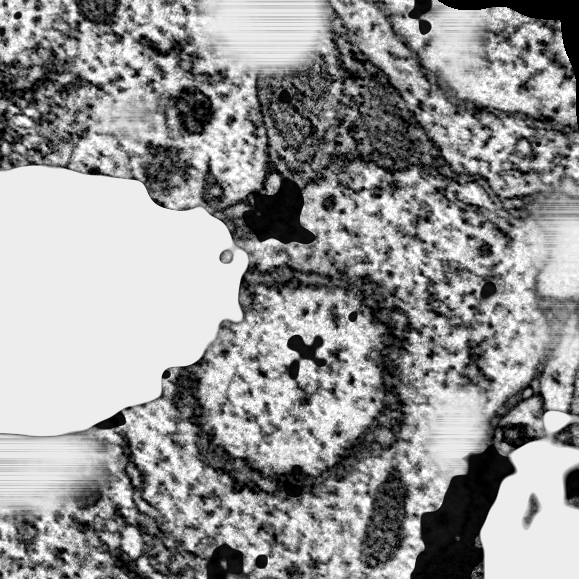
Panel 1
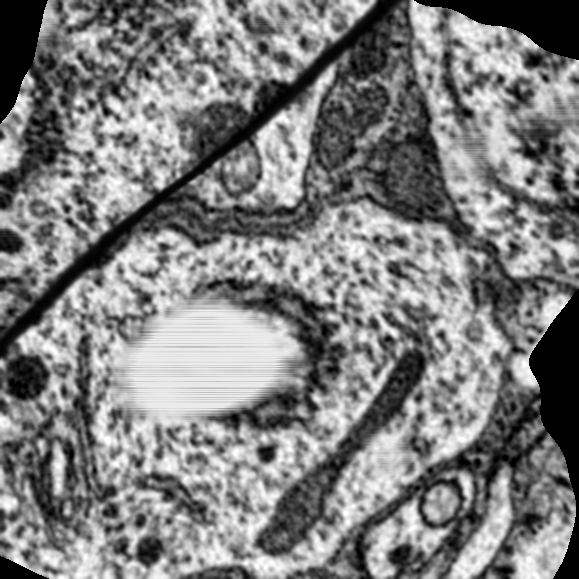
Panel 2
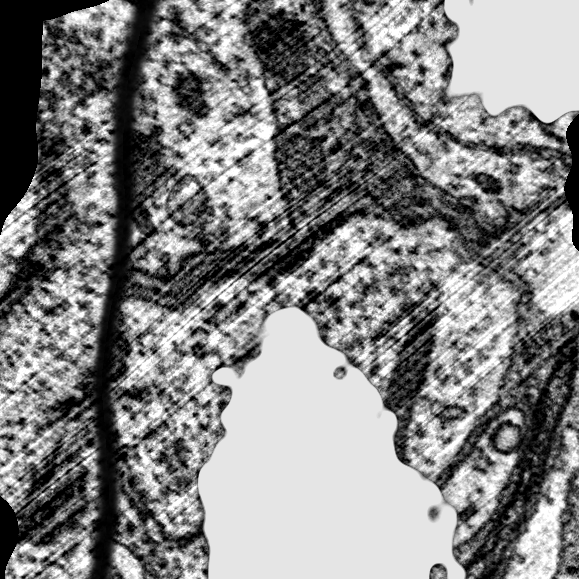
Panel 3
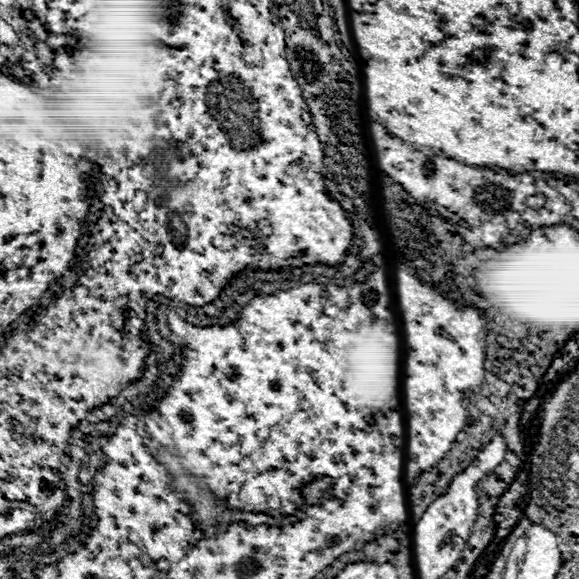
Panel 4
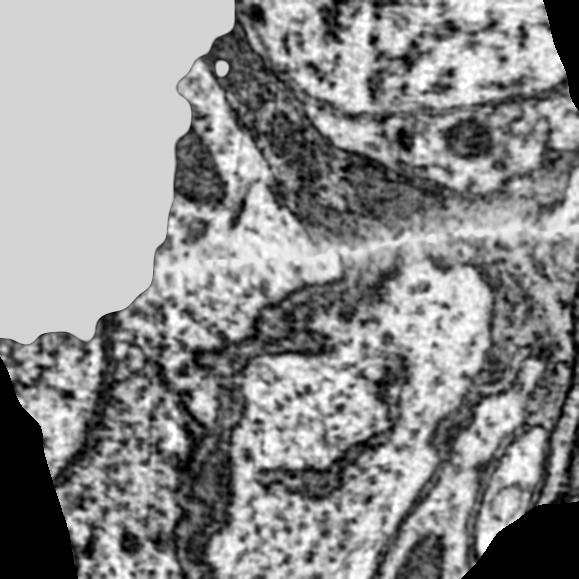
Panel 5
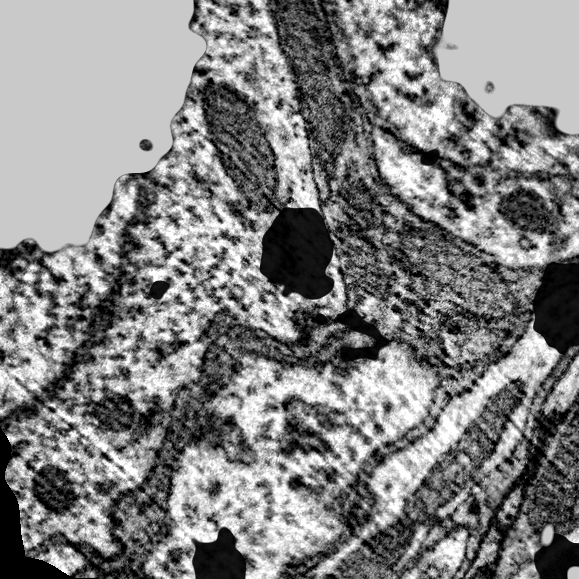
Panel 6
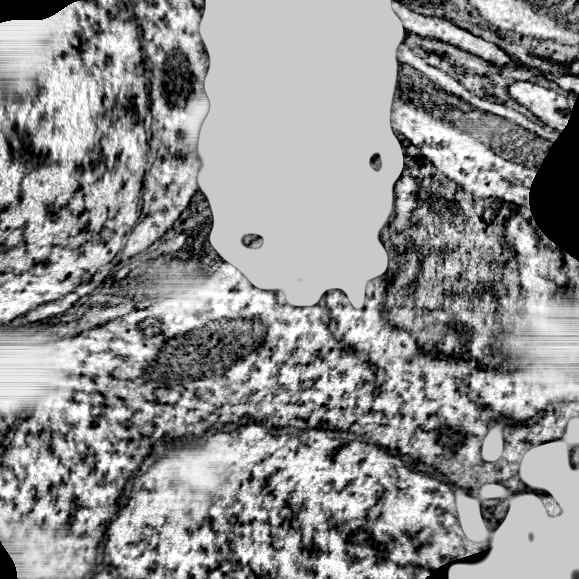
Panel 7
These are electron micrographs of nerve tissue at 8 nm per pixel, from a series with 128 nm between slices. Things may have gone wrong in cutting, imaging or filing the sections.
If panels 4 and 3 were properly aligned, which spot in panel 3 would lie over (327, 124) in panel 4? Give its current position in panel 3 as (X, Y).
(301, 127)

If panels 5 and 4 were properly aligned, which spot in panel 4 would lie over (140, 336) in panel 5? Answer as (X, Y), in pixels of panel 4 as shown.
(131, 278)

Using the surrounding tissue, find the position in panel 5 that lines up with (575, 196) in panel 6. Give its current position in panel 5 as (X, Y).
(527, 121)

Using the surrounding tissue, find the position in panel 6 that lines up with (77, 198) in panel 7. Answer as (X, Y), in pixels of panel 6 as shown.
(448, 87)

